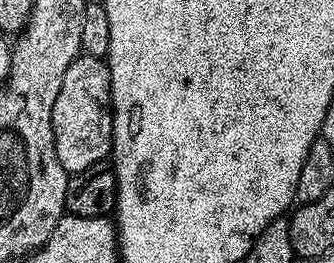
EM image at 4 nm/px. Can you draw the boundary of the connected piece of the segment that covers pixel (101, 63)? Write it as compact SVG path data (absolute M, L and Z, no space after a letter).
M79 55L64 71L64 83L60 83L60 92L56 103L52 103L52 135L56 143L56 159L64 167L67 175L73 175L100 163L111 156L114 147L114 108L112 107L112 87L110 86L110 68L101 57Z

